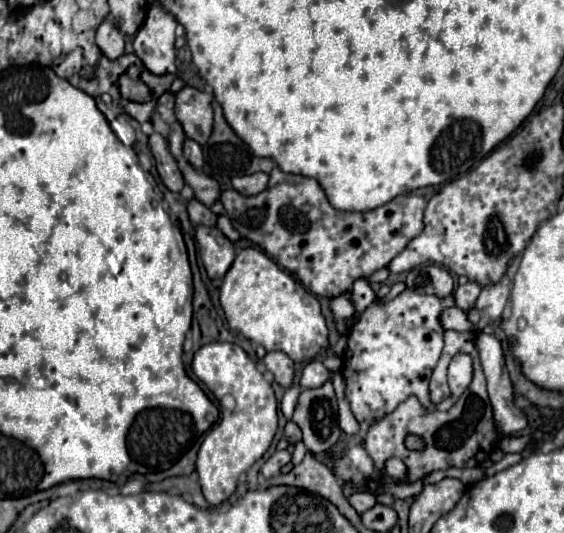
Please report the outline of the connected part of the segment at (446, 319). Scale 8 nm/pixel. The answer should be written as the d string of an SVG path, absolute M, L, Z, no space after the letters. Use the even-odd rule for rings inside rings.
M440 314L440 322L446 330L472 330L472 322L466 314Z

